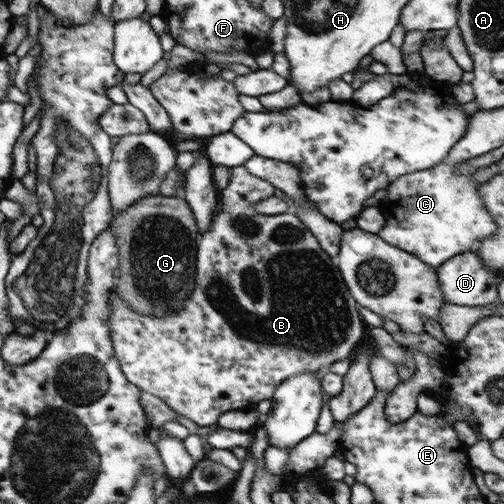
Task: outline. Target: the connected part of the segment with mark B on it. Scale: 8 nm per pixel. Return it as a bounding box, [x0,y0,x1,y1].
[111,165,366,426]

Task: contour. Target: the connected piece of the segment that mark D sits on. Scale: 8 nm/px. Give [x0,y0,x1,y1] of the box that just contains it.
[436,249,500,306]

